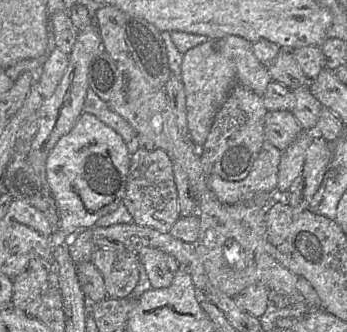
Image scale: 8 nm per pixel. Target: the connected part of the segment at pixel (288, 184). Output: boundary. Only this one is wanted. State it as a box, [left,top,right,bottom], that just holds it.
[277,129,317,194]

